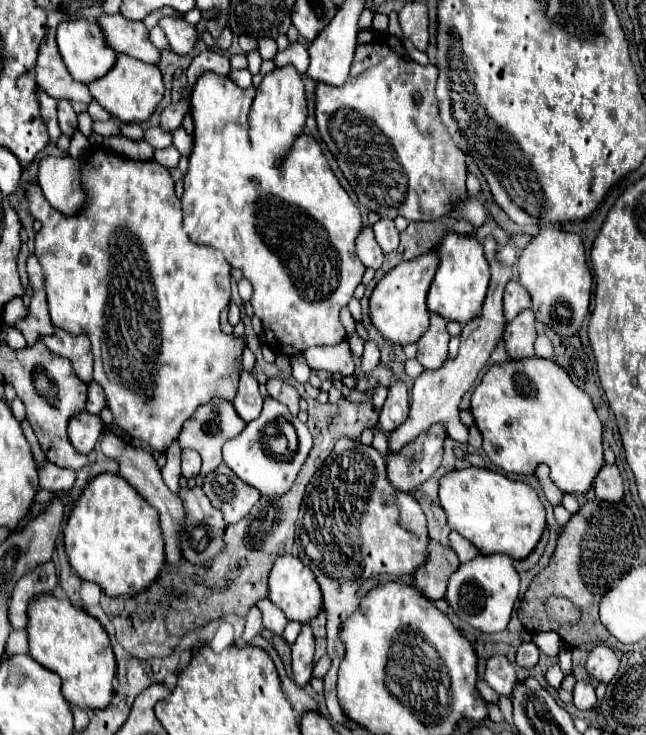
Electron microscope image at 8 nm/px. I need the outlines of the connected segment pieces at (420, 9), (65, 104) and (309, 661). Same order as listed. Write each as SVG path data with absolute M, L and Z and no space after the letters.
M409 1L399 11L399 23L403 37L411 39L419 51L425 51L429 45L429 21L427 21L427 3Z
M59 101L59 127L69 137L73 137L73 133L77 131L77 113L73 111L69 101Z
M303 625L301 635L297 637L291 649L293 649L293 679L299 687L305 687L305 683L309 683L313 673L315 639L311 633L311 625Z

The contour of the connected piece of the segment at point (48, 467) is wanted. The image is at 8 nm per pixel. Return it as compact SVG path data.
M45 463L39 467L39 485L41 489L55 489L55 491L65 491L71 489L73 483L77 479L75 469L67 469L67 467L57 467L53 463Z

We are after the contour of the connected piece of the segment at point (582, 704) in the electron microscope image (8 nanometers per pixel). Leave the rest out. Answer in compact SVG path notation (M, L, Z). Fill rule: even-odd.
M577 681L573 687L573 705L579 711L591 711L597 707L597 695L595 695L595 685L591 681Z

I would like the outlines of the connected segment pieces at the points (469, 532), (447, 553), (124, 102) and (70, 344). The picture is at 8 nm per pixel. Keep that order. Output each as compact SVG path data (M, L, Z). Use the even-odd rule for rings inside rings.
M481 467L451 471L441 479L439 499L447 513L449 527L459 531L483 553L503 553L511 559L525 559L545 531L545 509L535 489L497 471Z
M429 539L427 561L415 569L415 585L429 599L441 599L447 589L451 573L459 567L459 559L451 547L443 547Z
M121 53L117 57L115 67L105 77L89 83L89 91L93 99L121 123L143 123L155 113L157 105L163 99L165 87L157 65L147 65L139 59L133 59Z
M55 329L53 335L43 337L41 341L51 353L69 359L73 373L83 383L89 385L93 381L93 353L91 353L91 343L85 335L71 335L65 333L63 329Z

